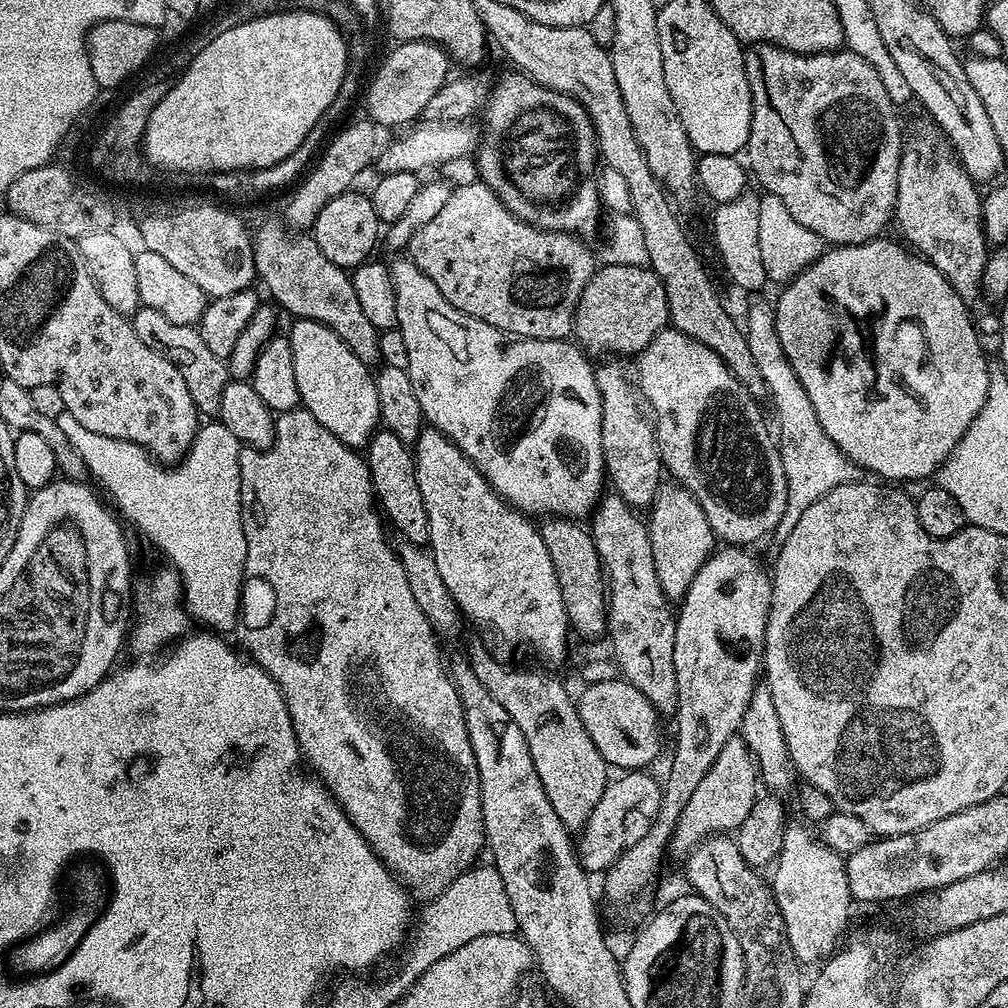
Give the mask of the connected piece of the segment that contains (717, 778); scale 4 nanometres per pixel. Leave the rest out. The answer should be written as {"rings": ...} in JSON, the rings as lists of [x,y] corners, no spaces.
{"rings":[[[733,735],[718,750],[718,758],[714,758],[714,766],[698,782],[698,790],[686,802],[682,814],[676,819],[676,830],[670,841],[670,852],[680,858],[687,858],[696,845],[702,843],[710,836],[728,834],[740,828],[746,822],[746,814],[756,805],[758,799],[758,769],[752,759],[751,752],[740,739]]]}

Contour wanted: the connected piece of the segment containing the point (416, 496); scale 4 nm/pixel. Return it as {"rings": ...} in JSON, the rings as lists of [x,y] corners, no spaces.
{"rings":[[[377,430],[373,432],[372,439],[366,445],[366,459],[372,479],[372,491],[376,493],[379,511],[386,517],[387,523],[391,527],[393,524],[404,535],[401,537],[407,543],[427,545],[426,508],[422,506],[422,490],[418,490],[416,457],[413,449],[404,444],[397,434]]]}

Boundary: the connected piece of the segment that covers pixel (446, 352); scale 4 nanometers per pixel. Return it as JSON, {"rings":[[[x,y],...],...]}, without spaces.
{"rings":[[[411,258],[403,259],[391,261],[390,264],[394,298],[398,306],[396,327],[400,329],[402,338],[406,342],[406,350],[410,357],[407,371],[410,382],[413,383],[414,394],[417,395],[423,419],[431,427],[437,428],[446,438],[450,438],[450,442],[454,442],[454,446],[458,446],[458,450],[462,450],[462,454],[466,454],[466,458],[470,458],[472,465],[487,478],[488,485],[517,512],[525,513],[532,518],[540,516],[539,518],[567,518],[575,521],[579,521],[580,516],[591,517],[596,505],[602,499],[602,493],[605,491],[604,484],[606,488],[606,469],[600,433],[602,430],[600,395],[596,386],[595,373],[591,366],[590,368],[588,366],[587,358],[589,357],[575,343],[568,340],[522,340],[458,310],[450,302],[446,302],[442,290],[438,290],[438,286],[434,286],[434,282],[430,282],[430,278],[422,274],[422,270],[418,270],[418,266]]]}

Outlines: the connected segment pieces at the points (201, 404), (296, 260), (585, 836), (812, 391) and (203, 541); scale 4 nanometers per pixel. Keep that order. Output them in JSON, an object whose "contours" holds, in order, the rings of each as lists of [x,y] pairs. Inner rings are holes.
{"contours":[[[[143,306],[136,309],[136,313],[130,317],[134,326],[134,334],[138,334],[138,339],[154,354],[162,354],[166,362],[171,362],[174,370],[182,374],[182,379],[186,382],[186,390],[190,390],[190,398],[194,402],[197,413],[204,418],[212,418],[220,411],[222,400],[222,390],[228,385],[230,379],[228,365],[218,358],[206,347],[206,342],[202,342],[202,334],[199,327],[187,324],[178,326],[178,322],[170,322],[158,310],[150,310]]],[[[279,219],[268,220],[260,229],[255,229],[252,249],[254,266],[259,283],[268,287],[275,303],[289,312],[289,317],[313,320],[325,324],[364,364],[376,366],[381,363],[378,342],[380,332],[366,318],[358,294],[354,294],[352,277],[345,269],[334,266],[322,250],[318,250],[316,241],[308,234],[297,234],[289,230]]],[[[628,770],[623,773],[621,780],[613,779],[604,788],[598,806],[590,814],[584,827],[578,832],[578,855],[584,866],[584,871],[589,874],[603,874],[608,871],[611,864],[618,859],[630,843],[628,831],[636,824],[636,819],[641,816],[644,822],[656,819],[656,811],[660,809],[662,784],[658,779],[647,776],[644,770]]],[[[884,239],[866,240],[861,244],[838,244],[821,251],[813,264],[807,264],[797,276],[781,287],[784,289],[781,290],[780,297],[774,300],[774,317],[778,342],[781,343],[785,358],[808,395],[817,422],[842,455],[858,469],[873,472],[876,475],[873,477],[884,482],[920,480],[923,476],[931,477],[943,464],[978,410],[988,400],[990,369],[988,360],[984,357],[984,348],[980,345],[980,336],[968,317],[969,305],[956,293],[954,286],[950,286],[950,282],[946,282],[941,272],[923,256],[909,250],[903,243],[895,244],[892,240]]],[[[64,411],[55,421],[58,430],[66,434],[66,442],[82,458],[87,475],[92,475],[91,479],[112,495],[111,503],[118,512],[120,507],[119,515],[125,521],[128,519],[172,563],[169,565],[180,575],[182,599],[189,617],[201,620],[204,623],[201,625],[217,633],[235,633],[241,621],[240,598],[246,562],[246,534],[240,517],[240,440],[234,438],[222,423],[205,423],[208,424],[205,428],[204,425],[197,427],[194,442],[184,459],[178,464],[165,466],[152,459],[140,444],[122,438],[106,438],[106,434],[94,434],[94,430],[82,426],[74,414]]]]}

